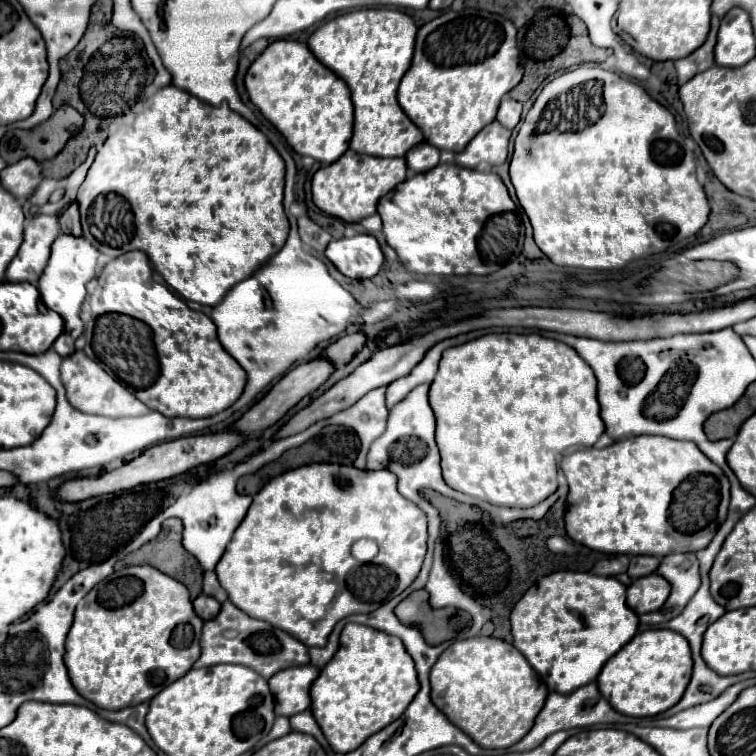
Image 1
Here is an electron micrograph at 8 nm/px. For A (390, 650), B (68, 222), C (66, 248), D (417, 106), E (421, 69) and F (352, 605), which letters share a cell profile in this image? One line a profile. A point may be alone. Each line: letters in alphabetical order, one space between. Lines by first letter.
A
B
C
D E
F

